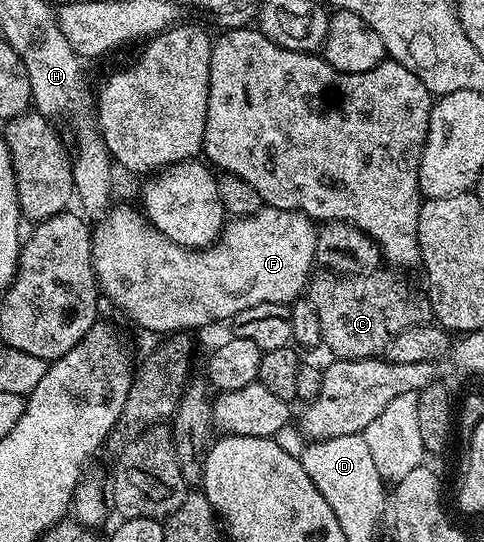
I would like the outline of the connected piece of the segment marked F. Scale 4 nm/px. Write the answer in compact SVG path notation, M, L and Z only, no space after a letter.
M115 205L109 211L108 217L102 220L107 220L107 222L102 222L99 226L95 225L92 230L92 260L94 261L94 274L98 277L98 289L105 297L107 294L136 325L143 326L144 329L151 330L154 334L169 336L175 332L195 332L194 330L200 329L201 326L210 326L213 322L224 321L225 318L226 321L233 320L240 312L244 312L244 308L256 308L256 304L293 303L307 289L312 277L312 271L316 266L314 253L316 252L316 240L318 239L318 226L314 219L304 216L300 212L263 205L262 210L255 214L231 217L226 225L222 227L222 235L206 249L190 250L187 246L181 246L172 240L168 240L159 230L150 225L147 217L139 209L136 209L136 211L130 206L117 206Z

